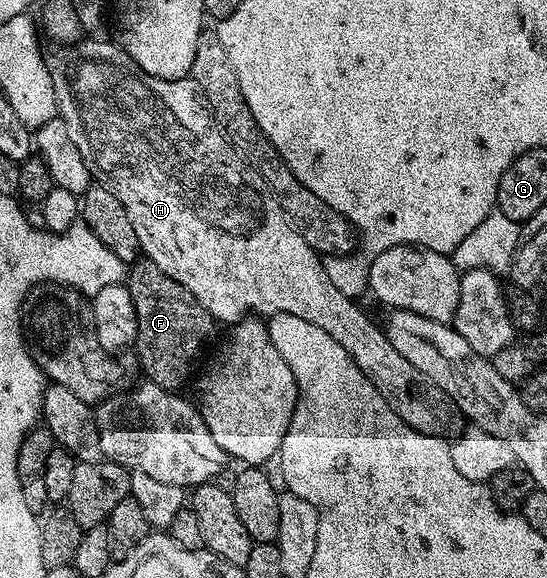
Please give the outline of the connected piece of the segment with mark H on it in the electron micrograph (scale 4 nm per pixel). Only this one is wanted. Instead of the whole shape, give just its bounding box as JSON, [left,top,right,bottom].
[45,38,465,438]

